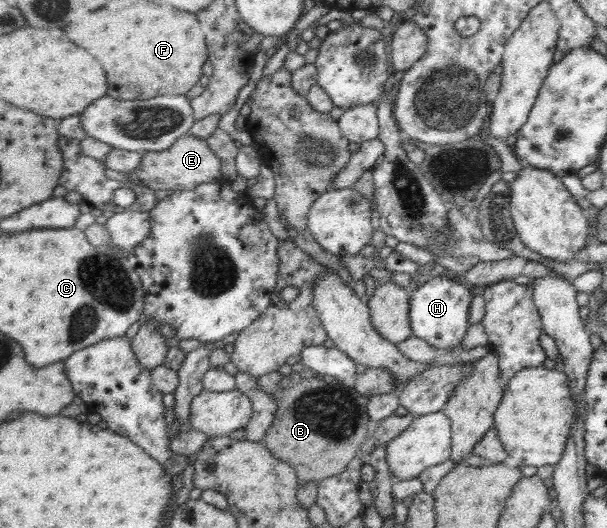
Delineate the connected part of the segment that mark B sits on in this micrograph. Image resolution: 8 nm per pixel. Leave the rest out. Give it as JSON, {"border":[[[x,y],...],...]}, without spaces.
{"border":[[[295,373],[283,377],[272,396],[276,398],[276,413],[272,425],[266,431],[263,445],[276,456],[294,466],[298,485],[336,475],[358,456],[359,448],[368,439],[368,396],[360,395],[351,382],[325,379],[308,373]]]}

